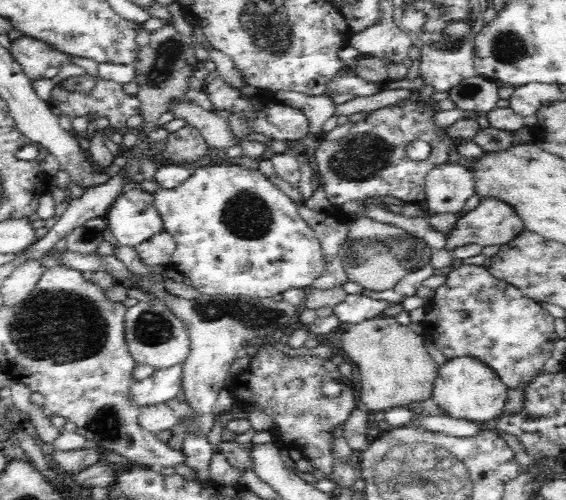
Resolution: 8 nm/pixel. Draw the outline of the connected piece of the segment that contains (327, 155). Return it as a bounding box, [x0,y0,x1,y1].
[314,90,457,204]

